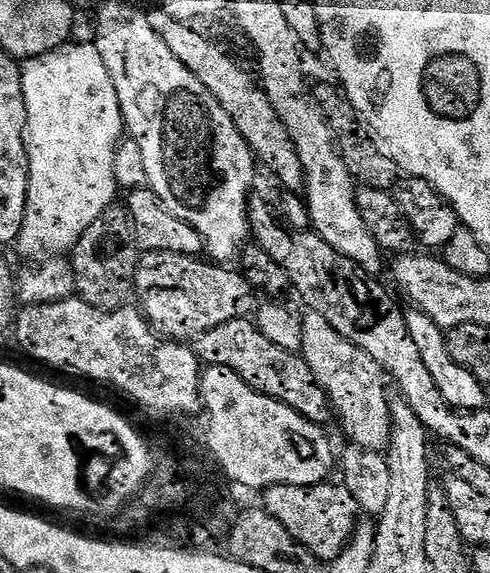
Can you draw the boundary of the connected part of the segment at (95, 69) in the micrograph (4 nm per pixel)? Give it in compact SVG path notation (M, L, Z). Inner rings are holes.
M68 42L62 44L57 50L46 52L40 56L33 57L22 65L23 70L23 93L25 94L25 106L27 107L27 131L25 139L27 142L27 205L25 206L25 218L19 231L17 249L23 256L37 256L36 258L58 257L67 254L75 247L75 243L105 214L105 210L116 203L115 192L120 191L118 182L115 180L115 155L119 145L125 136L125 125L123 123L123 111L121 102L118 101L117 88L114 86L113 78L110 76L108 66L101 58L101 54L95 48L94 43L75 44Z

